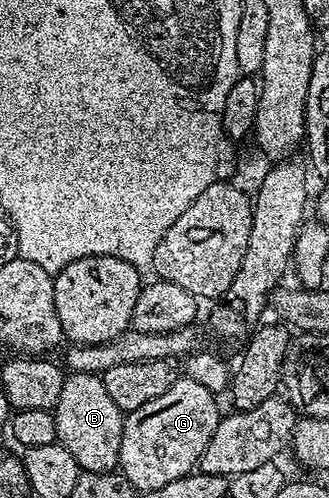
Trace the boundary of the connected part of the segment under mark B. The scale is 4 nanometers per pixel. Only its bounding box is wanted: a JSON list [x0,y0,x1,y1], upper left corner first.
[52,373,125,474]

